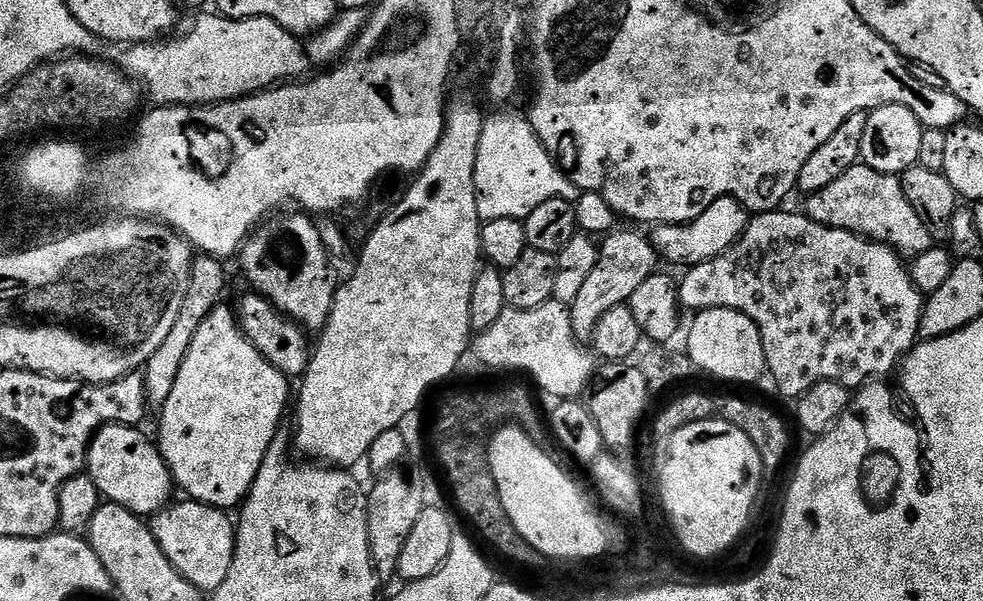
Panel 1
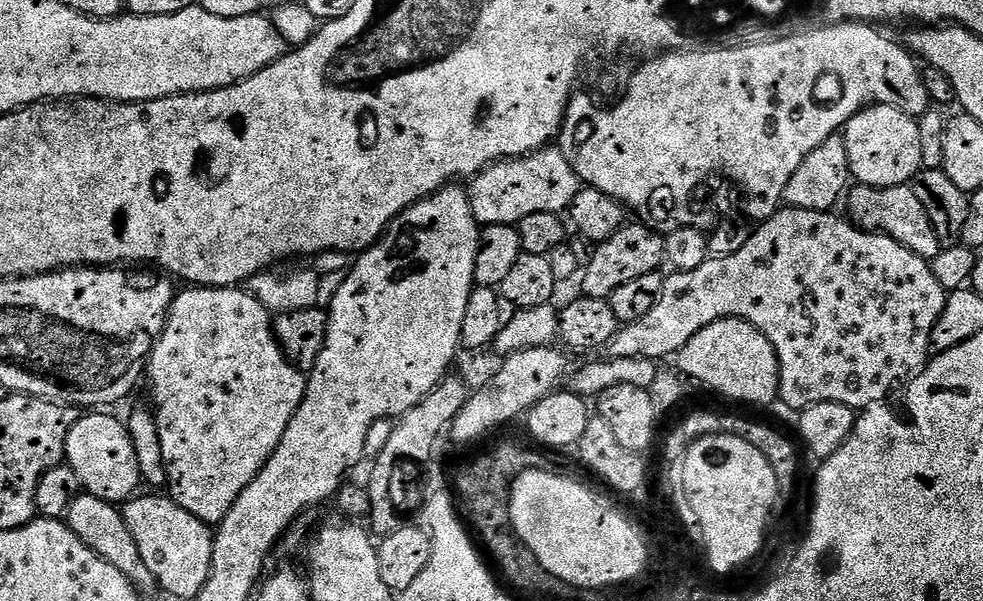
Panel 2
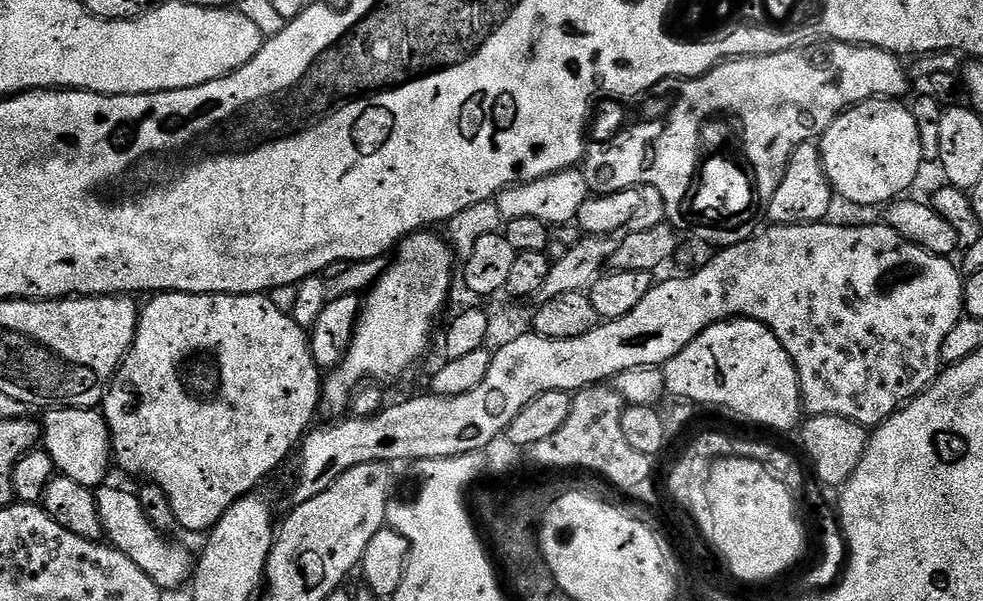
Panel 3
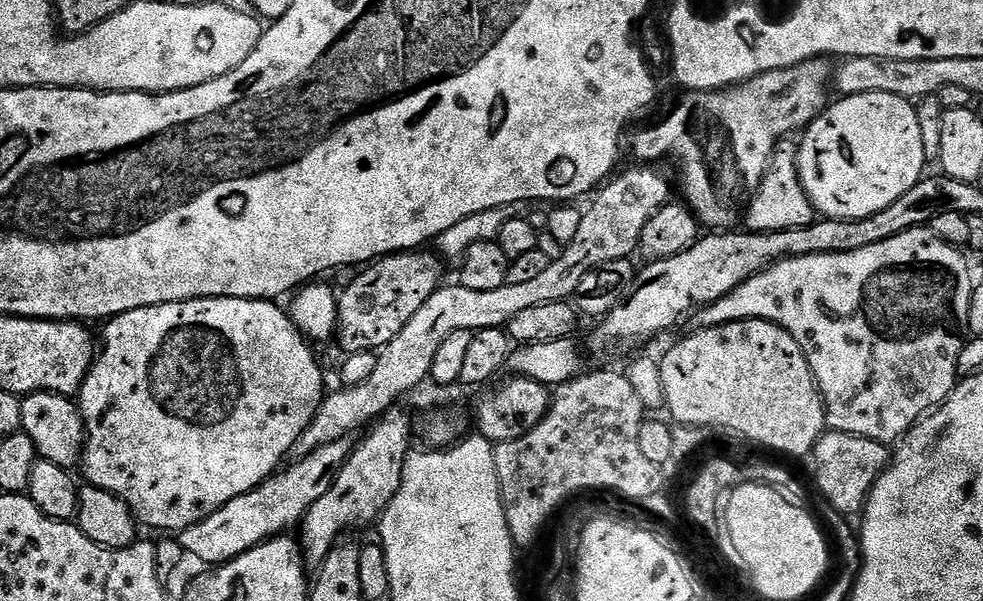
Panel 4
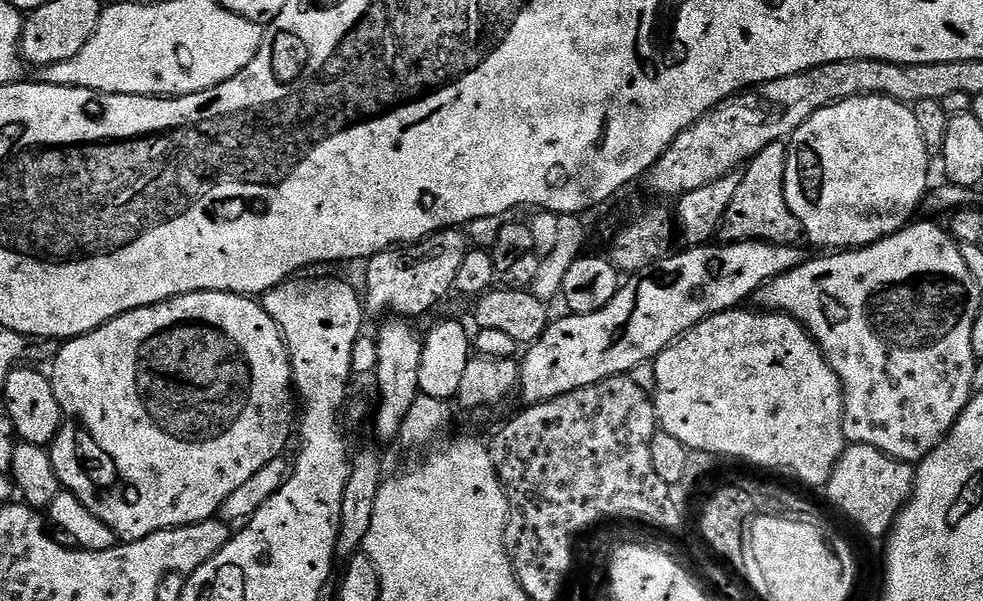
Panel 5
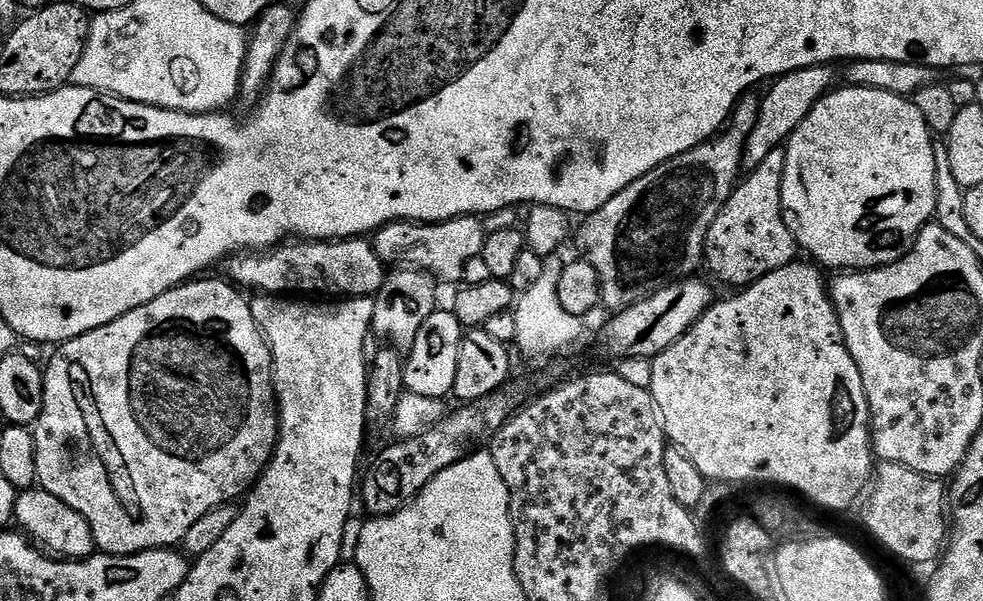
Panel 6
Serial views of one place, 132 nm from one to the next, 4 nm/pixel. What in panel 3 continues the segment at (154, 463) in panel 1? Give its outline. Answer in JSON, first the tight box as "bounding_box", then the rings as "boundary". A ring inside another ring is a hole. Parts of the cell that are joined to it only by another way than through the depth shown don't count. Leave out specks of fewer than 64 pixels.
{"bounding_box":[42,408,113,489],"boundary":[[[54,408],[42,420],[42,448],[56,463],[57,473],[74,478],[83,488],[97,489],[105,483],[108,464],[113,463],[112,438],[99,411],[91,408]]]}

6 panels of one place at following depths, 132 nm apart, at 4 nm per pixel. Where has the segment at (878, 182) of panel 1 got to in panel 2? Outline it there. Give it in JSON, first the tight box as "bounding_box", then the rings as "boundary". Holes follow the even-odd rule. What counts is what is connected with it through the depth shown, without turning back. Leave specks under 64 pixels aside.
{"bounding_box":[846,184,942,262],"boundary":[[[856,184],[855,186],[849,187],[846,193],[846,204],[848,200],[848,212],[846,211],[847,219],[851,220],[856,227],[861,228],[864,232],[881,232],[884,236],[889,236],[890,238],[894,238],[894,242],[898,242],[902,246],[906,246],[910,249],[914,254],[918,254],[923,260],[927,260],[931,262],[940,252],[942,247],[940,243],[940,239],[938,238],[938,234],[934,234],[934,226],[930,226],[930,218],[926,218],[926,210],[923,209],[922,205],[918,203],[918,197],[914,195],[914,190],[908,184],[899,184],[898,186],[894,186],[893,188],[871,188],[870,186],[866,186],[865,184]]]}

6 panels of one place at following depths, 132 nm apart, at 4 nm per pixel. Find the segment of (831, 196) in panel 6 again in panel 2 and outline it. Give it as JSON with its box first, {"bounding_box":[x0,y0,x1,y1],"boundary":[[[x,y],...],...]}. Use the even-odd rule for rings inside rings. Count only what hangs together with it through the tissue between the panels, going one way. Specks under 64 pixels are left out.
{"bounding_box":[842,104,922,188],"boundary":[[[874,104],[851,116],[842,129],[851,179],[871,188],[893,188],[912,181],[922,162],[916,121],[917,117],[906,115],[893,104]]]}

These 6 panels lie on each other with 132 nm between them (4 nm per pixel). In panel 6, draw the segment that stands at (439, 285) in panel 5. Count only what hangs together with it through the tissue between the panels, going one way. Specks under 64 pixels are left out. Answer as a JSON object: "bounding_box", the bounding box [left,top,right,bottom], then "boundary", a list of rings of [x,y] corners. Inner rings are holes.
{"bounding_box":[374,216,485,285],"boundary":[[[459,216],[446,222],[437,224],[421,224],[411,220],[396,220],[393,224],[384,224],[374,233],[376,252],[388,266],[399,266],[402,268],[417,268],[419,272],[427,272],[429,276],[437,281],[445,280],[448,284],[459,285],[464,279],[466,262],[480,254],[484,245],[485,232],[482,219],[475,216]]]}

